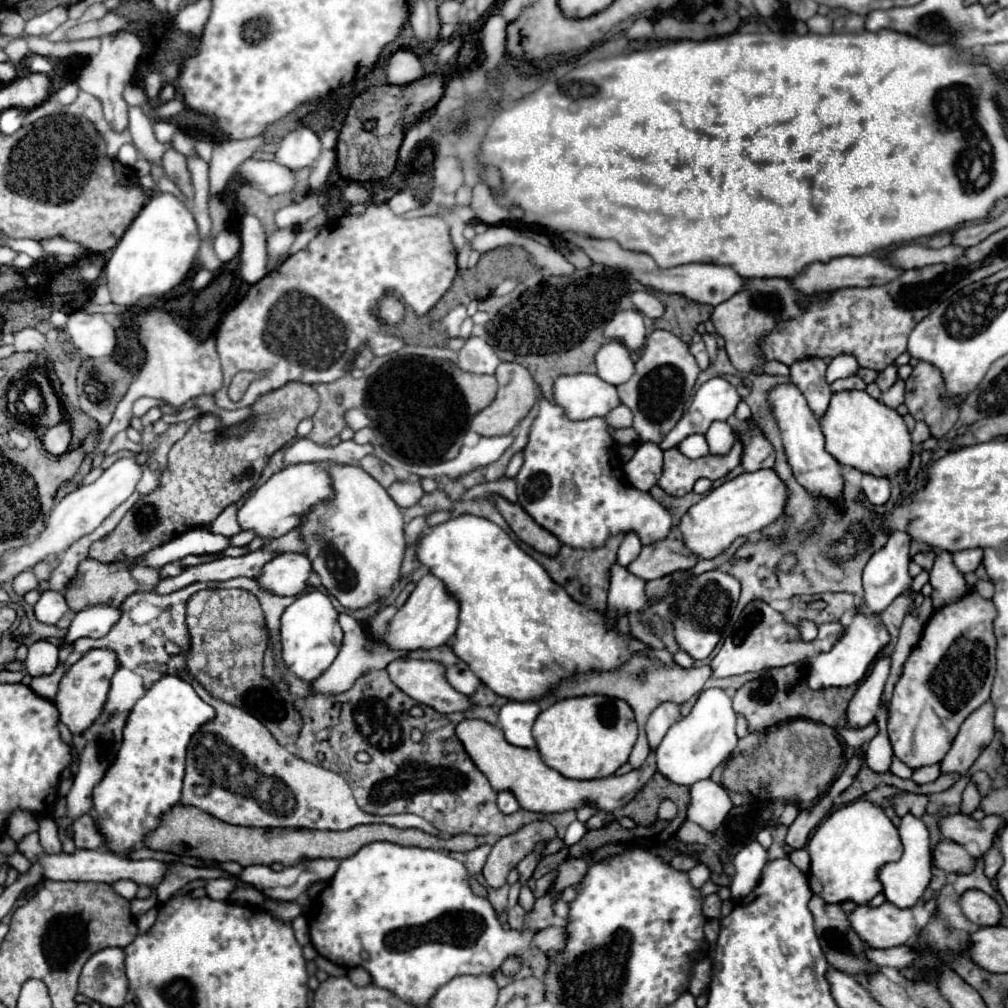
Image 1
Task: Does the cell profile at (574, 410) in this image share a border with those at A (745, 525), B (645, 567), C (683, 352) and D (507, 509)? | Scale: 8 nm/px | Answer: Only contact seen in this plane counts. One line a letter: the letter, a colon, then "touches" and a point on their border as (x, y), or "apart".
A: apart
B: apart
C: touches (618, 394)
D: apart

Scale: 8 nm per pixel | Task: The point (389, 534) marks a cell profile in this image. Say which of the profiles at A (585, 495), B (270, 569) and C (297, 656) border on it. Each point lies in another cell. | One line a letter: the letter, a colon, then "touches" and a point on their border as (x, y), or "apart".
A: apart
B: touches (310, 561)
C: touches (326, 592)

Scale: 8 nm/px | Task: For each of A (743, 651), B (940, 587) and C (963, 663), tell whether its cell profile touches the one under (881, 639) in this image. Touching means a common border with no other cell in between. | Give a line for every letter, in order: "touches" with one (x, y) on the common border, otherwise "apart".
A: touches (830, 649)
B: apart
C: apart

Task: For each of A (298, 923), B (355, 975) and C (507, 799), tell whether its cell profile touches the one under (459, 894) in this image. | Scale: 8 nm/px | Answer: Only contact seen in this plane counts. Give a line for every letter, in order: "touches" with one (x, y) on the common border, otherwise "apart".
A: touches (308, 927)
B: touches (364, 970)
C: apart

